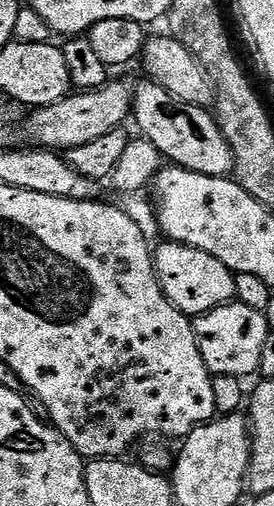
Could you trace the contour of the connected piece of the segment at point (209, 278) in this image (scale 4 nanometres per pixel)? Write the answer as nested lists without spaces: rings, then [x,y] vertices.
[[[163,242],[155,245],[156,276],[160,279],[166,298],[178,311],[195,318],[223,304],[236,300],[236,273],[231,272],[214,254],[194,250],[194,246]]]

